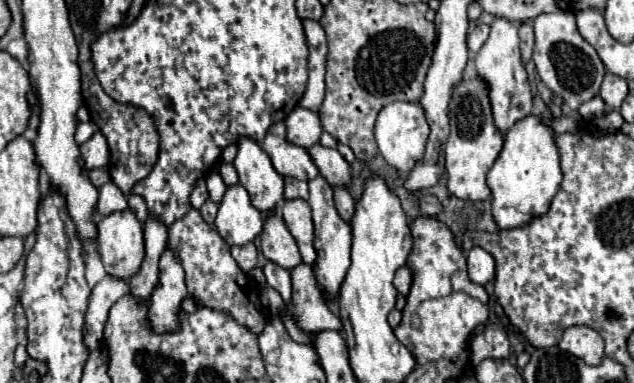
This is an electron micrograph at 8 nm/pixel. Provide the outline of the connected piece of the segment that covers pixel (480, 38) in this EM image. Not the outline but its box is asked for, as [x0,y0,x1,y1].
[467,24,489,54]

